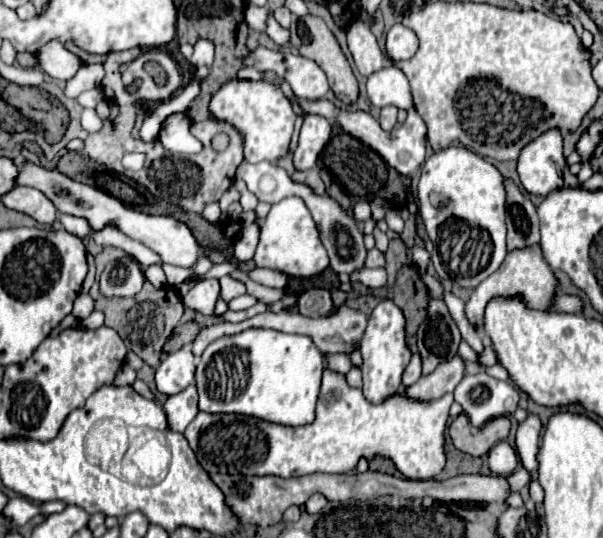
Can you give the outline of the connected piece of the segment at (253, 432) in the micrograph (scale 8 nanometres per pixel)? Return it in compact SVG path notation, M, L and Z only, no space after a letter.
M325 370L321 392L317 400L315 420L305 426L281 426L273 422L265 422L259 418L249 418L241 414L207 414L199 412L197 418L187 426L185 438L189 440L191 450L195 452L199 464L211 472L227 472L227 474L243 474L243 476L267 476L275 474L281 478L291 476L307 476L315 472L325 474L345 474L357 468L361 456L371 460L373 456L387 456L395 462L397 470L411 480L431 480L445 466L445 438L443 430L449 418L449 406L453 404L453 394L445 394L439 400L419 402L411 400L403 394L393 394L385 398L381 404L371 404L365 400L359 388L349 388L343 374Z

